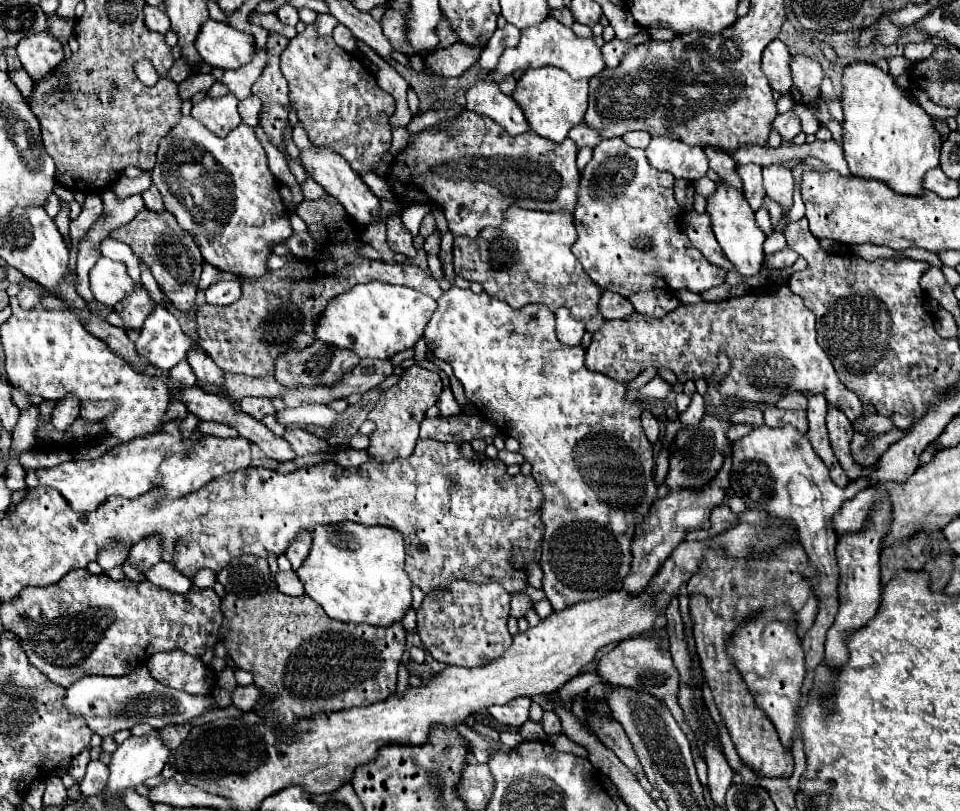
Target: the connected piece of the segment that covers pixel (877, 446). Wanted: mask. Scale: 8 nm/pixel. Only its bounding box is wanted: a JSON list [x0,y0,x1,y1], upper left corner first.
[850,429,906,467]

